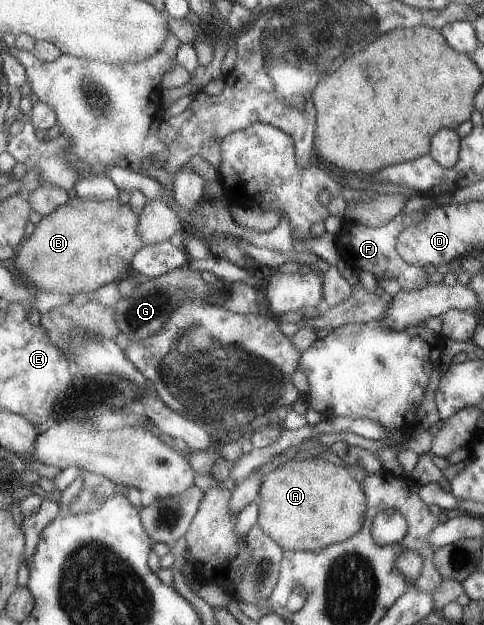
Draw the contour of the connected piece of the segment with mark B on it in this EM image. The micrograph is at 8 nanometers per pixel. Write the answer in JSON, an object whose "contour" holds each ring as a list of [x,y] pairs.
{"contour":[[[74,196],[37,223],[34,233],[17,248],[16,268],[22,277],[26,277],[32,285],[41,290],[60,295],[78,295],[96,291],[101,285],[117,282],[131,273],[135,255],[146,244],[138,233],[140,215],[132,209],[132,205],[122,203],[118,196],[114,199],[82,199]]]}

